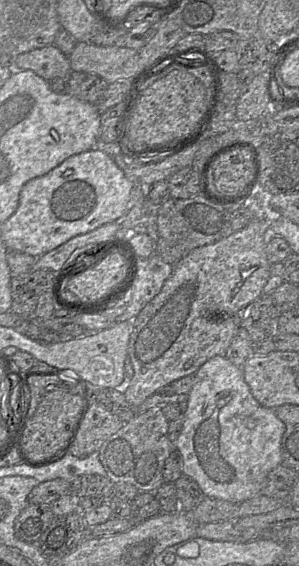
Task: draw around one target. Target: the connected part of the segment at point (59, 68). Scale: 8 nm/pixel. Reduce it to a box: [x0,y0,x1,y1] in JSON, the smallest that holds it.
[16,45,72,81]

